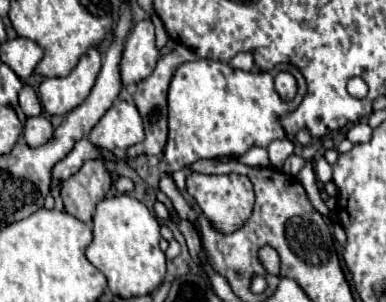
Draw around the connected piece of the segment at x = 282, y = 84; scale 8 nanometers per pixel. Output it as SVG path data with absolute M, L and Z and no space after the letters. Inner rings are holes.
M282 71L276 75L276 93L280 95L282 101L292 101L292 97L296 95L296 89L298 89L296 79L290 73Z

